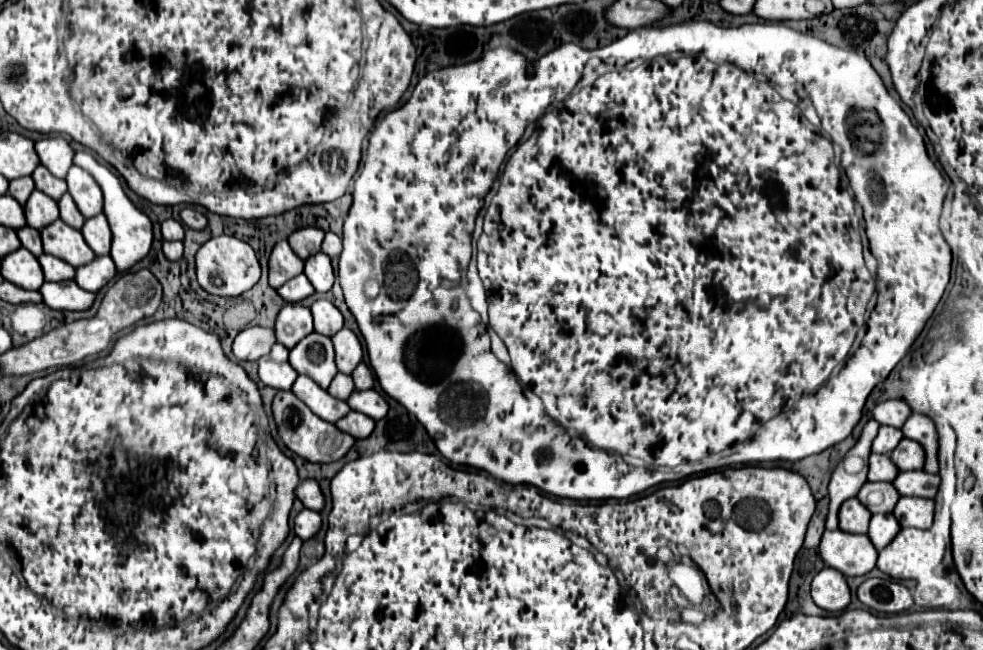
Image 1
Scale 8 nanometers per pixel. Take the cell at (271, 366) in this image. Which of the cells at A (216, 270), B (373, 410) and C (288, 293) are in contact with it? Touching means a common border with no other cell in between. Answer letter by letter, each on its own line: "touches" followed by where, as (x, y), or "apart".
A: apart
B: apart
C: apart

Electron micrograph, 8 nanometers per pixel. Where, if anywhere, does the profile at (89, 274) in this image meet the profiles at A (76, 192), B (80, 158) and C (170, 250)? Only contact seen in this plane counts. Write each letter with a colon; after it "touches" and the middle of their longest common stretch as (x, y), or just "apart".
A: apart
B: touches (113, 262)
C: apart

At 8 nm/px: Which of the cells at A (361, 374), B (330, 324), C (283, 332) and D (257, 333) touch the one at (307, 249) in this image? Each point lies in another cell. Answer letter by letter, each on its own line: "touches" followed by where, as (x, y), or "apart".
A: apart
B: apart
C: apart
D: apart

